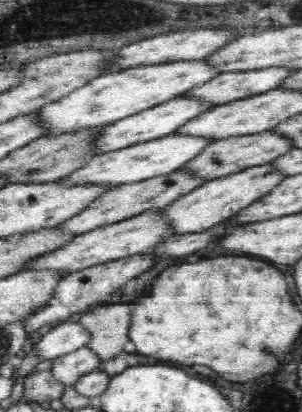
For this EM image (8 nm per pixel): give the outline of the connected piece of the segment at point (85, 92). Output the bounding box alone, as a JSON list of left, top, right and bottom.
[41,59,225,133]

